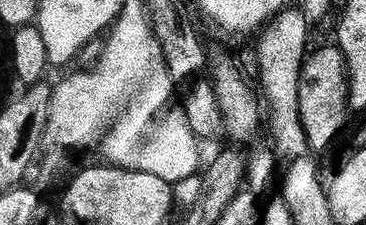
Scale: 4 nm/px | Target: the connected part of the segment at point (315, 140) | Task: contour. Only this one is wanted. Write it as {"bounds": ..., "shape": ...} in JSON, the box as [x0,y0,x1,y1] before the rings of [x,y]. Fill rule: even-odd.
{"bounds":[299,44,350,150],"shape":[[[336,44],[321,45],[301,62],[299,75],[299,119],[309,140],[310,150],[325,149],[341,133],[345,120],[350,120],[349,72],[345,57]]]}

